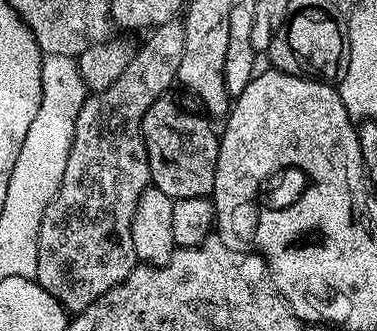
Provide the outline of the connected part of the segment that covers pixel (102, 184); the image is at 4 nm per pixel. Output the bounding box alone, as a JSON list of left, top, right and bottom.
[35,19,186,315]

